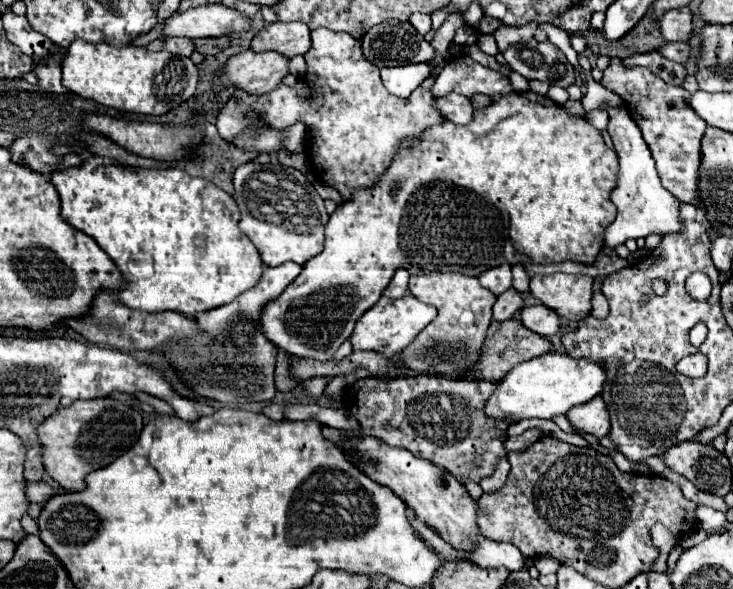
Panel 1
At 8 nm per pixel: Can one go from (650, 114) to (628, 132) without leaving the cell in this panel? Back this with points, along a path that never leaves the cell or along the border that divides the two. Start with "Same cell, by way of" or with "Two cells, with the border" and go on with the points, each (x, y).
Two cells, with the border (625, 109), (642, 131), (645, 143), (654, 157), (662, 186), (675, 197)

